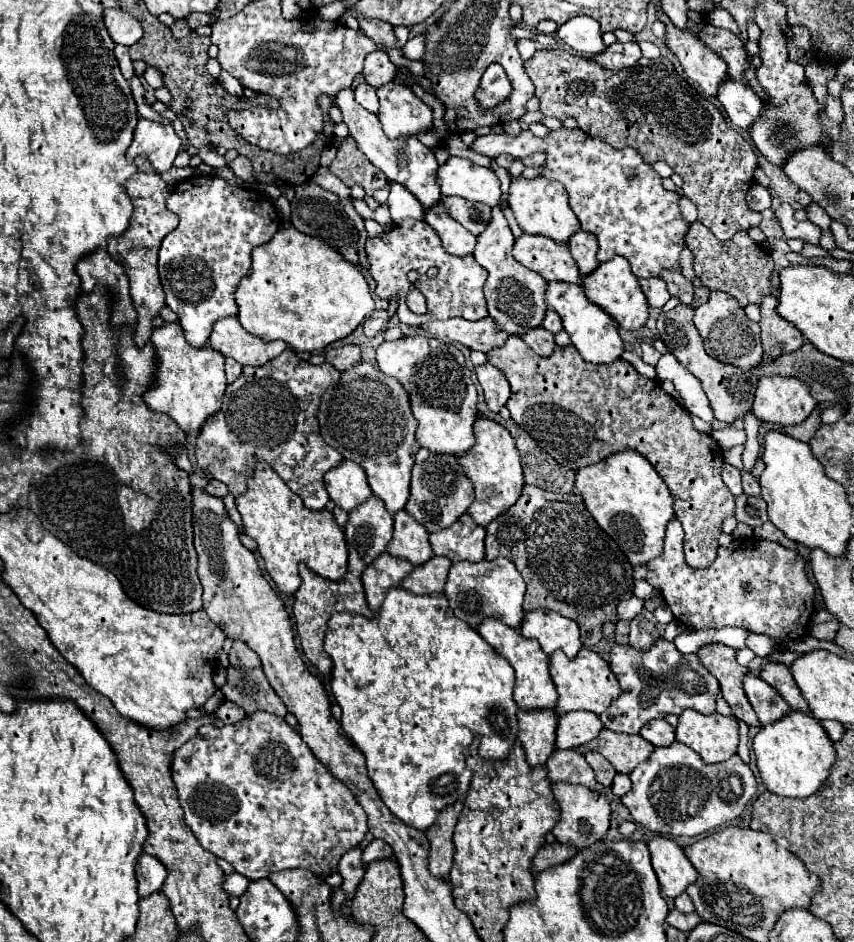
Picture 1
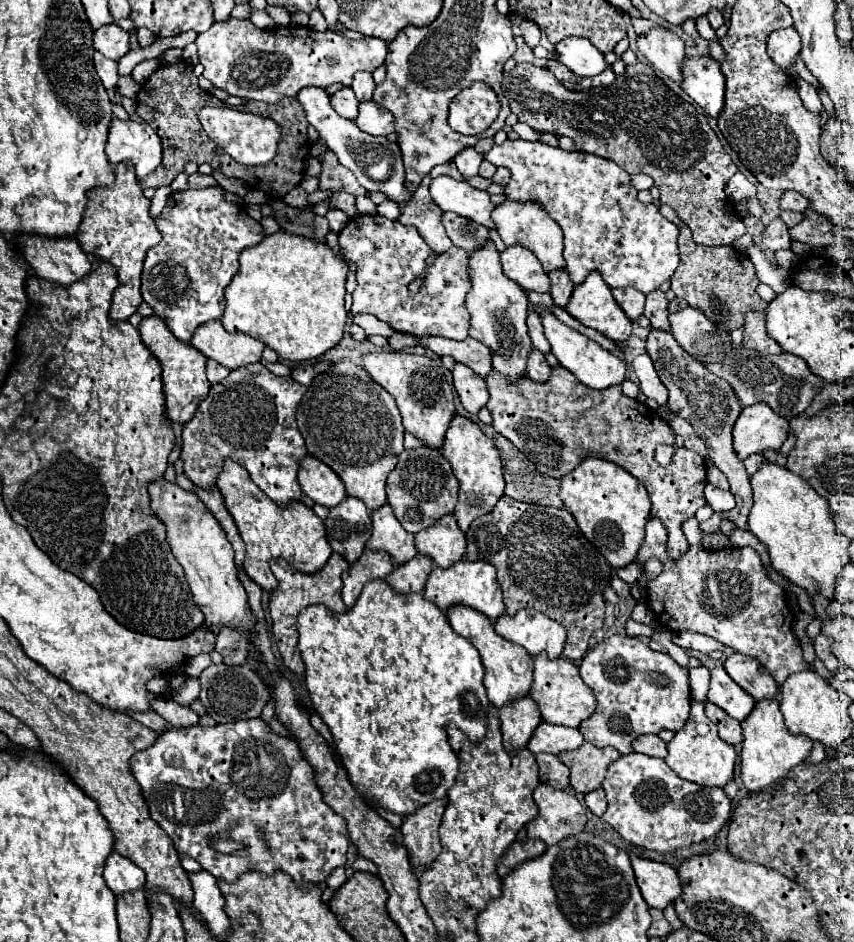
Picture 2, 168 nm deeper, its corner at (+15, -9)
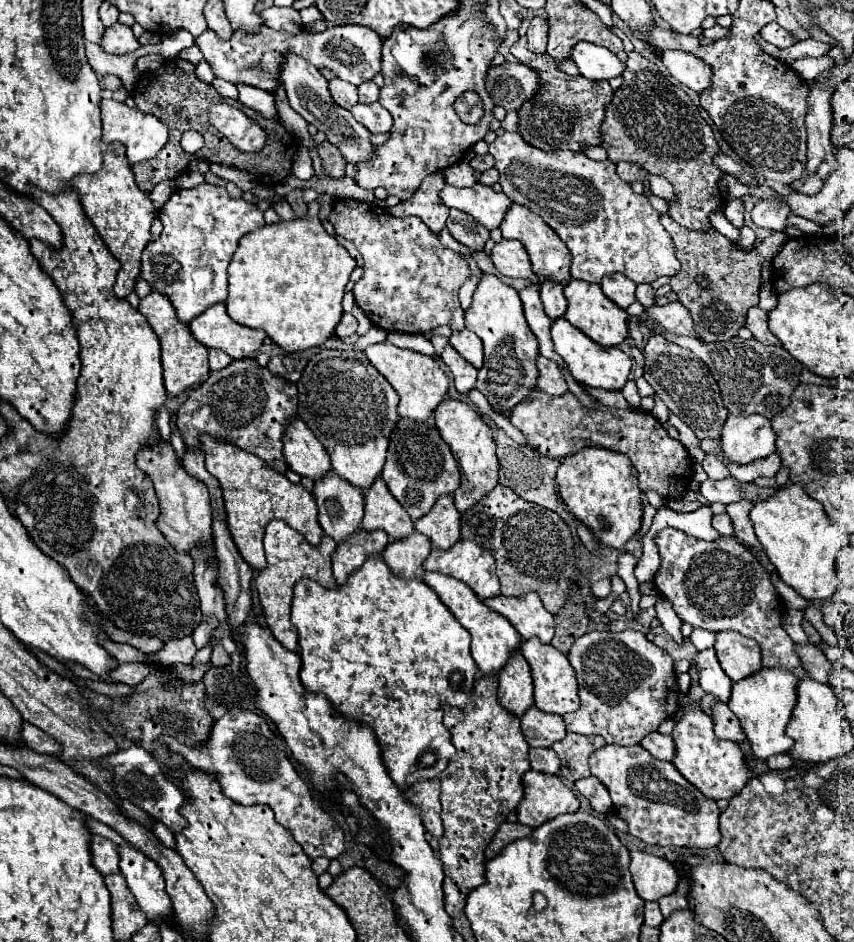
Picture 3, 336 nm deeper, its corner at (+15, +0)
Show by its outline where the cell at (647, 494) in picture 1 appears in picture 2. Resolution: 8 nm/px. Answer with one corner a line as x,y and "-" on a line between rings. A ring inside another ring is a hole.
585,458
573,472
561,478
559,498
563,500
565,510
573,514
585,538
613,568
623,568
633,562
645,536
645,524
651,518
649,494
635,476
613,462

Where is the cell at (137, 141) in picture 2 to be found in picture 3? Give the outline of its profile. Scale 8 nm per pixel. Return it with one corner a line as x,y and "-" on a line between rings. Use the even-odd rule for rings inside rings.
109,97
101,101
101,119
103,119
103,141
123,143
127,147
127,159
131,161
131,165
153,159
167,143
167,127
159,119
155,119
153,115
141,113
139,109
129,109
125,103
113,101

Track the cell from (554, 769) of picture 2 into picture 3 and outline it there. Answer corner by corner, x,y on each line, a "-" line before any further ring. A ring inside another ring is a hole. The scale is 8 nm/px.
549,747
549,749
529,749
529,761
531,761
531,769
533,771
541,771
541,773
559,773
559,757
557,753

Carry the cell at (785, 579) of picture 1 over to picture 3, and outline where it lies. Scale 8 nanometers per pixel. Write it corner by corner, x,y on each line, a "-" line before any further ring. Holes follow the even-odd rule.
665,527
655,535
661,555
661,567
655,575
655,589
669,599
683,623
705,631
737,631
759,643
765,667
783,667
801,673
803,665
795,641
781,625
781,599
759,559
737,539
699,541
675,527

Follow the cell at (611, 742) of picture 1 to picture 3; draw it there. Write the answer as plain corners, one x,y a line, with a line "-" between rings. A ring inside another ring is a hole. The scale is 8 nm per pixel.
567,733
565,739
553,745
553,751
561,759
561,777
569,783
585,779
591,775
589,755
597,749
605,747
605,739
601,737
585,737
577,733

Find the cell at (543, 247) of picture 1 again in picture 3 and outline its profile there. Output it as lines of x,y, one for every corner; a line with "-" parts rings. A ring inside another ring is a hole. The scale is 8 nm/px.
501,239
491,251
491,261
501,275
521,277
521,279
535,279
537,277
531,269
529,255
527,255
525,247
521,245
521,241

